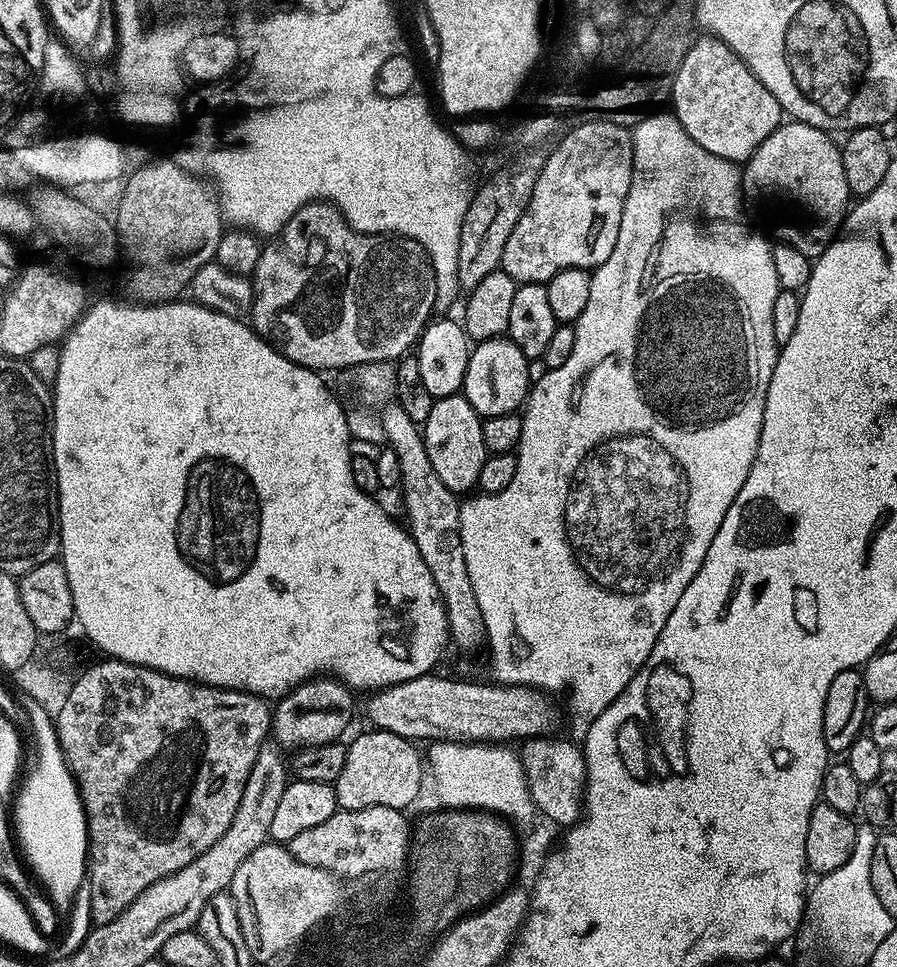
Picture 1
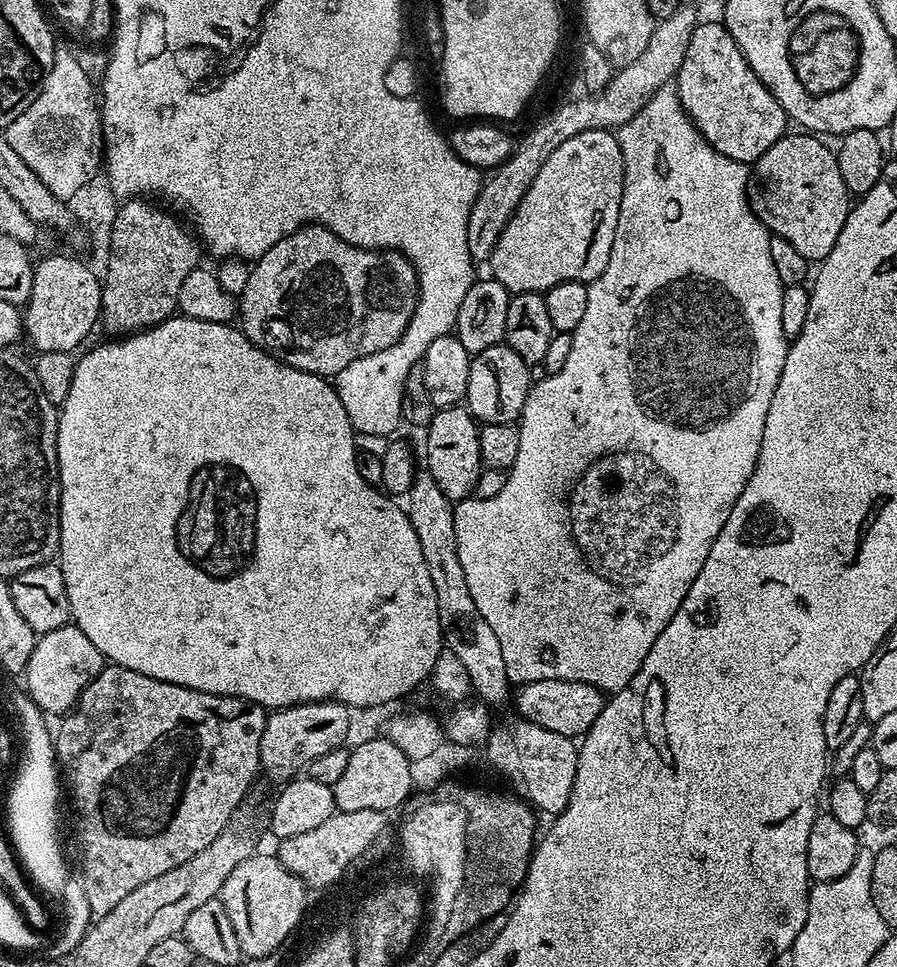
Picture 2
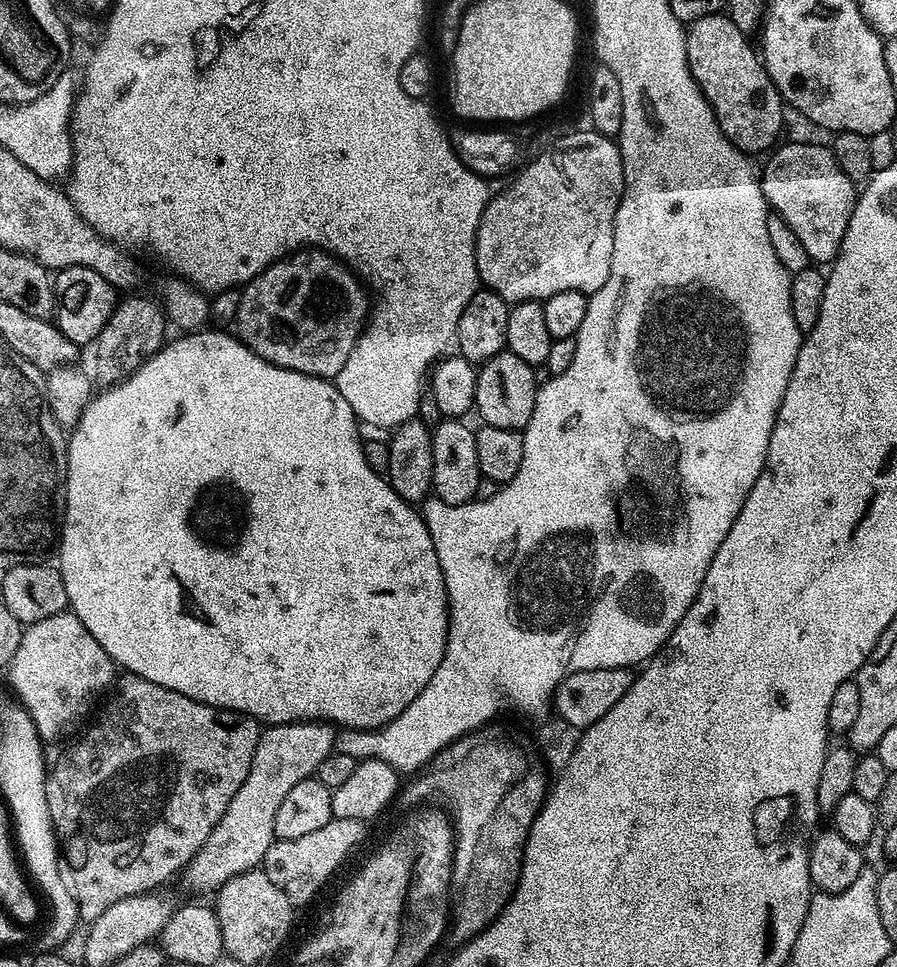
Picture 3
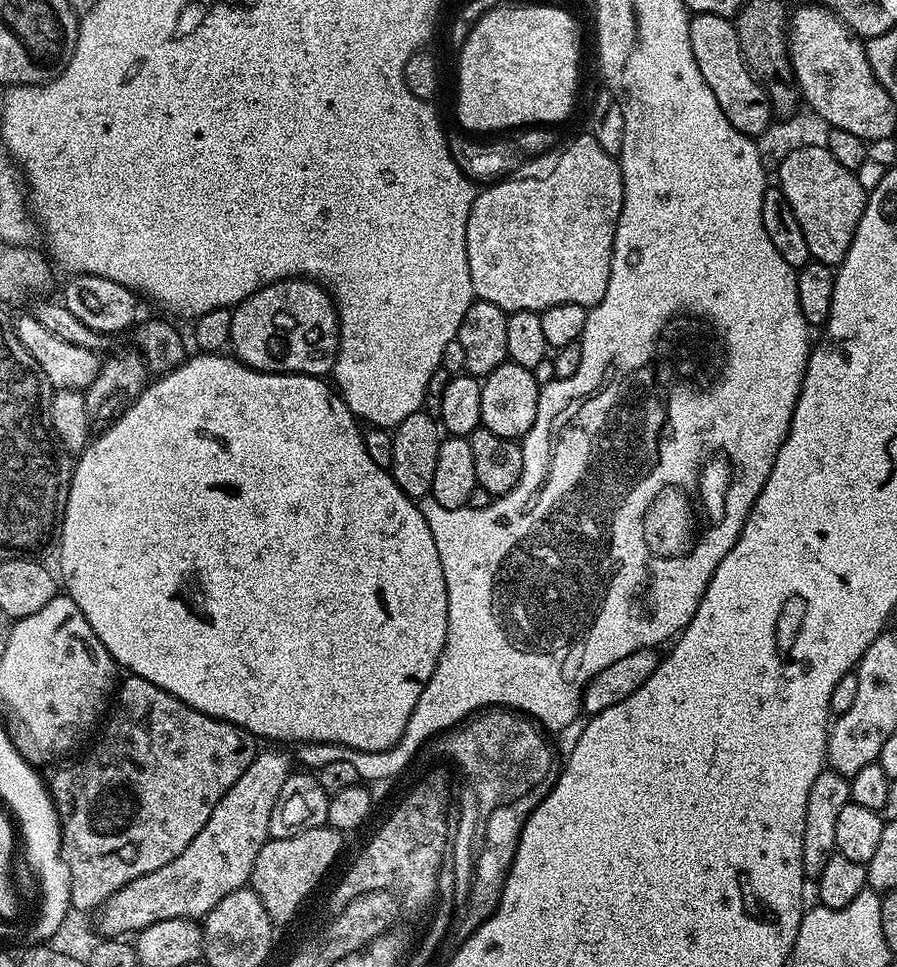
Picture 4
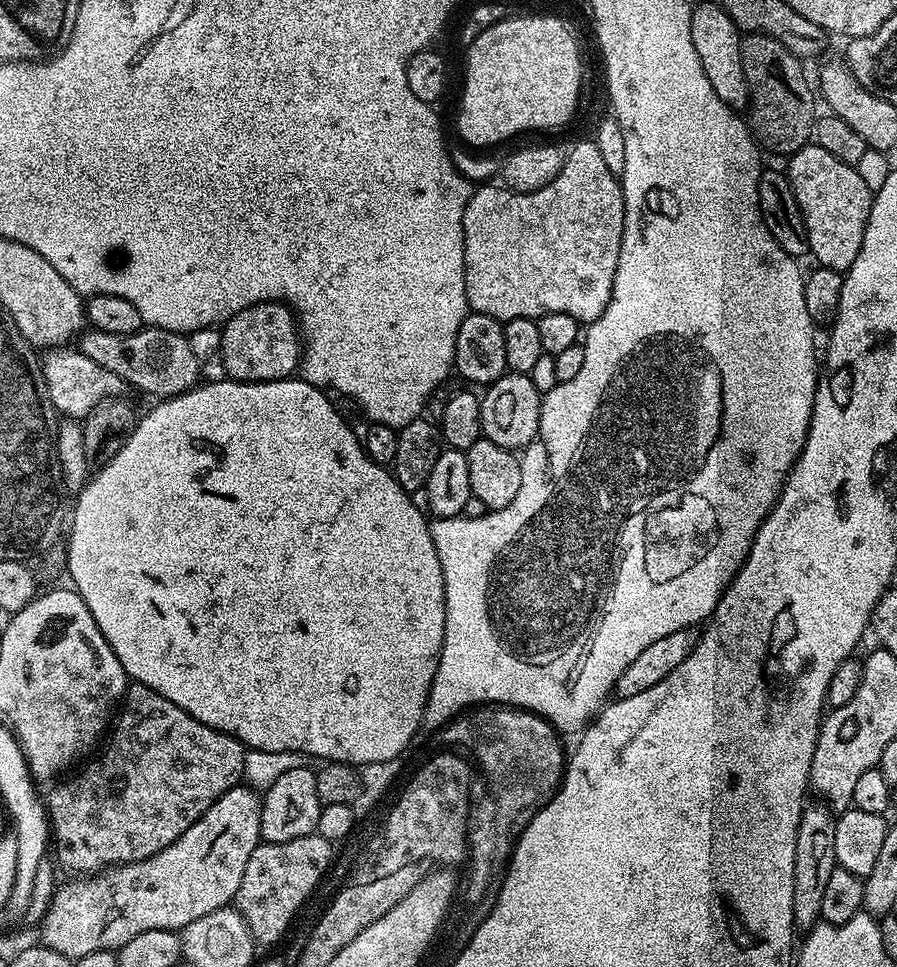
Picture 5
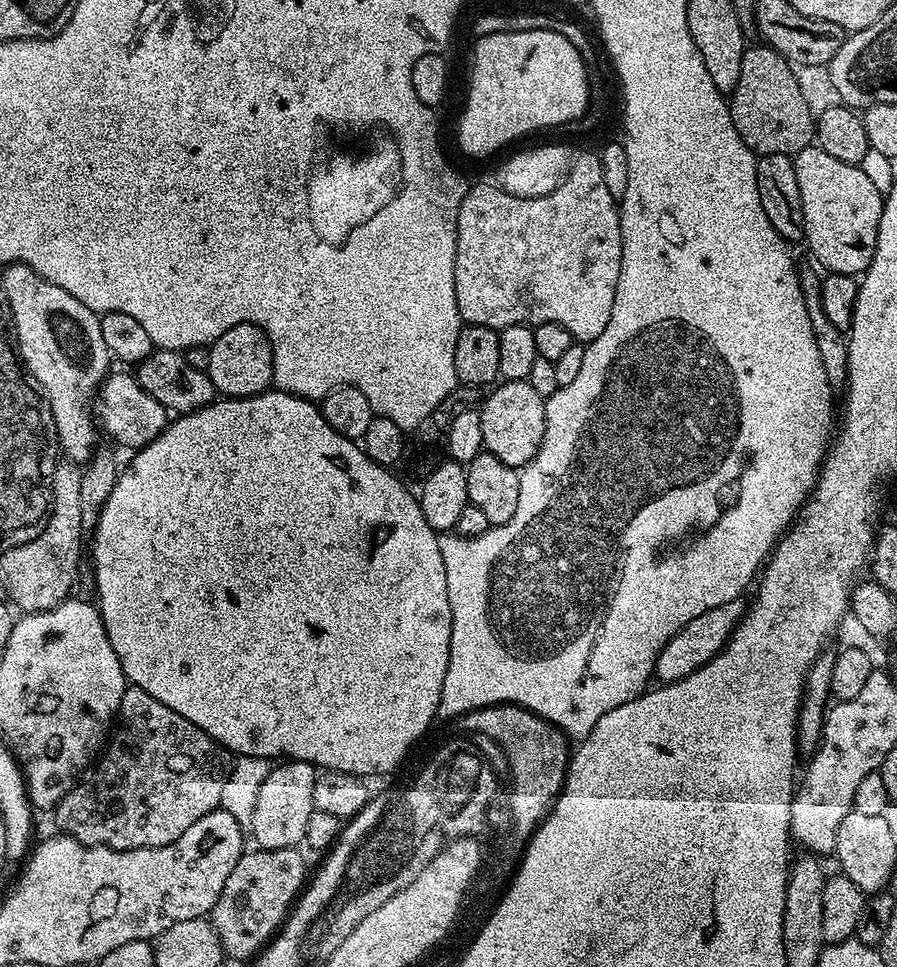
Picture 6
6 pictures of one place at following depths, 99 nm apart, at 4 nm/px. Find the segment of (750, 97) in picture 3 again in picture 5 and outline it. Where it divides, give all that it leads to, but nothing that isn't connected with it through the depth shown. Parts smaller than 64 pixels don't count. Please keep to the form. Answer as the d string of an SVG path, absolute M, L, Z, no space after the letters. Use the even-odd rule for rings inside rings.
M718 2L695 5L690 18L690 38L694 38L694 50L698 50L698 62L702 62L702 70L706 70L706 78L710 86L714 86L714 94L726 102L726 106L737 110L747 109L748 83L742 70L742 54L740 41L742 33L736 23L722 10Z

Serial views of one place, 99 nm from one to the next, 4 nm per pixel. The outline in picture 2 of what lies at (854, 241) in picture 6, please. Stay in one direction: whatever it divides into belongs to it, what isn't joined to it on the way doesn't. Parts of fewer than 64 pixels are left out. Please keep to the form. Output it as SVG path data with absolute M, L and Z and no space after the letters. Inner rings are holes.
M785 134L781 140L774 142L762 158L754 165L754 179L750 184L750 199L756 217L764 221L773 236L781 236L795 246L800 254L810 262L822 262L834 250L834 242L838 242L838 234L842 234L842 226L846 226L846 218L850 211L850 193L846 182L842 182L842 170L838 170L836 154L832 153L815 135Z

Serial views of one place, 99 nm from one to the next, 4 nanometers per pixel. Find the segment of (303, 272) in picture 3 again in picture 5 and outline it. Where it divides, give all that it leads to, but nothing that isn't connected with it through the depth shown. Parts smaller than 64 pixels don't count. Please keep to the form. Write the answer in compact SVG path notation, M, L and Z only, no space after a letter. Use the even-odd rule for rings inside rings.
M268 300L264 304L255 304L230 319L222 325L222 346L218 364L224 367L223 375L230 380L245 380L246 382L270 382L271 380L287 380L300 367L302 355L302 336L298 331L298 320L291 308L283 302Z

